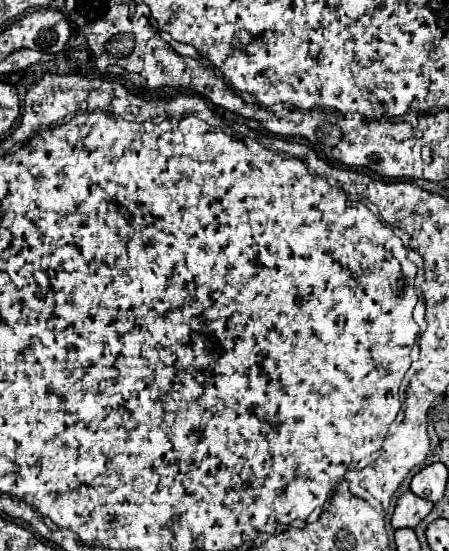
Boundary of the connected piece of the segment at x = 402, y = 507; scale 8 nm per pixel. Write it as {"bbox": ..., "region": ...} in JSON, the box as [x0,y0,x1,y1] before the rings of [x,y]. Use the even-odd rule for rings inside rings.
{"bbox":[391,492,433,528],"region":[[[405,492],[395,506],[391,526],[397,528],[415,528],[429,512],[433,510],[433,504],[425,498],[415,496],[413,492]]]}

